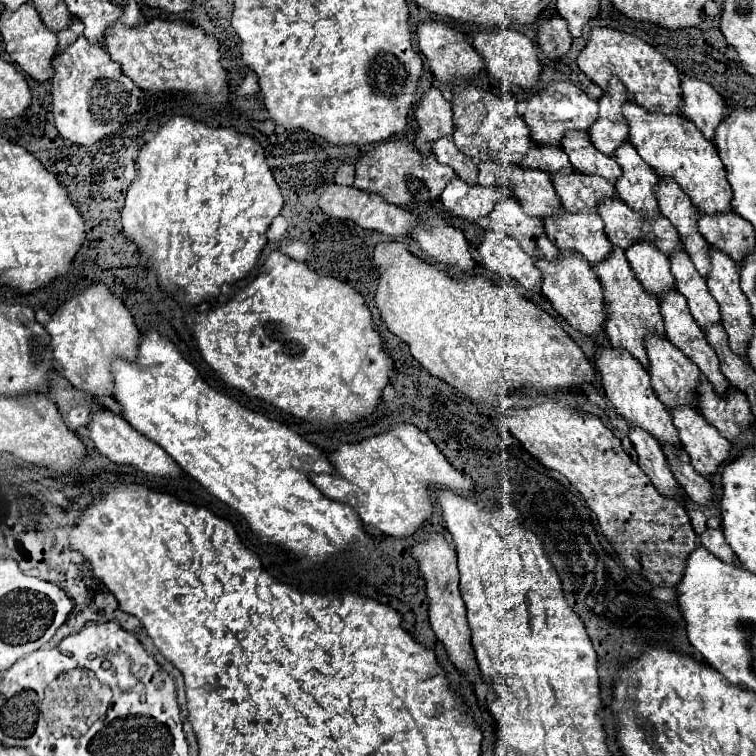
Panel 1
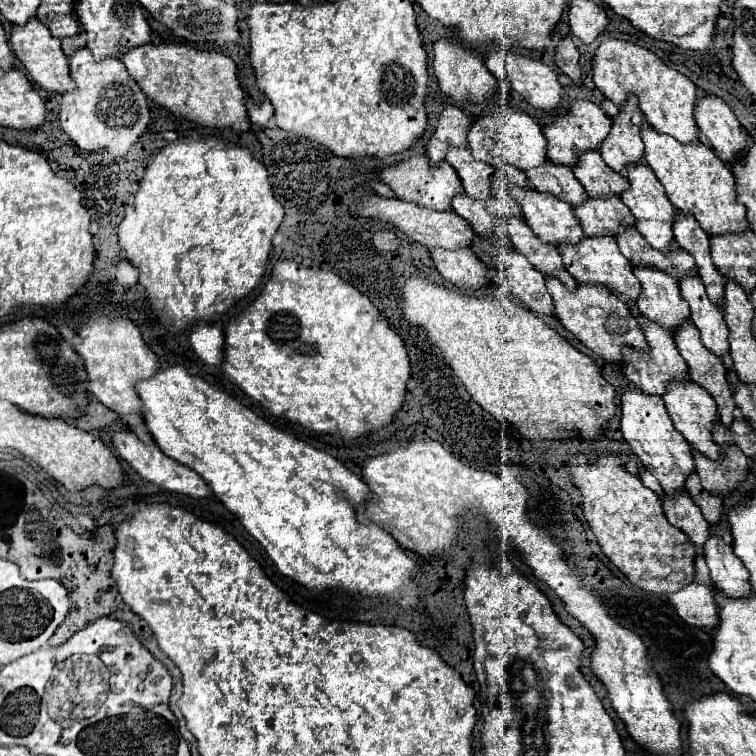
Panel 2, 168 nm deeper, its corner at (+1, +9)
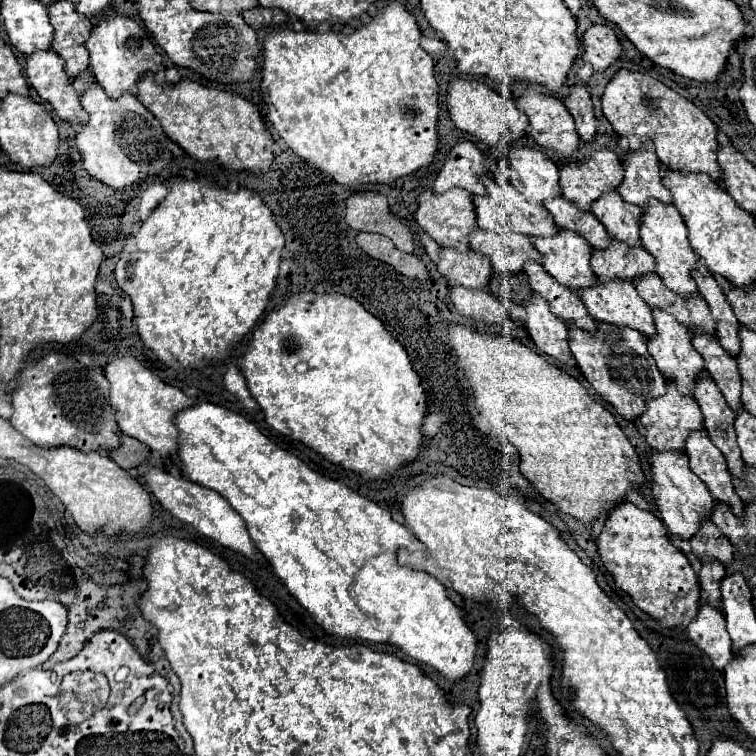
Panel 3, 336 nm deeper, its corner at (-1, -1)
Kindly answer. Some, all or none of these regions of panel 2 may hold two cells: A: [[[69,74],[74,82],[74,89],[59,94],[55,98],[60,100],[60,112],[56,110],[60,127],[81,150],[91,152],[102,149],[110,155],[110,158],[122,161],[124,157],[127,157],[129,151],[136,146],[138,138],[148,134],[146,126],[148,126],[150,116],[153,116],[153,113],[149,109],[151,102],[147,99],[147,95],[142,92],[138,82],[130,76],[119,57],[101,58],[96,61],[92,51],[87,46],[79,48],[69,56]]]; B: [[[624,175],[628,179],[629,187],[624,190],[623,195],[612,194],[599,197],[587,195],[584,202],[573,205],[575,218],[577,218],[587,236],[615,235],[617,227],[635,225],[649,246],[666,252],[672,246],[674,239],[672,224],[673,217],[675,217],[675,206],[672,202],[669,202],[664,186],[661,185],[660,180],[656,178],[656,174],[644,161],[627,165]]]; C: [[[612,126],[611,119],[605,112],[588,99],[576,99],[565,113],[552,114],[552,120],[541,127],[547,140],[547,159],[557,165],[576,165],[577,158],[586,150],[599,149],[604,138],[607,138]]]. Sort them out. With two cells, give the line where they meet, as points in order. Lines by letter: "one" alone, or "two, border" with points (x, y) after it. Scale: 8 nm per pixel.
A: one
B: two, border (621, 195), (621, 200), (634, 218), (635, 224)
C: one

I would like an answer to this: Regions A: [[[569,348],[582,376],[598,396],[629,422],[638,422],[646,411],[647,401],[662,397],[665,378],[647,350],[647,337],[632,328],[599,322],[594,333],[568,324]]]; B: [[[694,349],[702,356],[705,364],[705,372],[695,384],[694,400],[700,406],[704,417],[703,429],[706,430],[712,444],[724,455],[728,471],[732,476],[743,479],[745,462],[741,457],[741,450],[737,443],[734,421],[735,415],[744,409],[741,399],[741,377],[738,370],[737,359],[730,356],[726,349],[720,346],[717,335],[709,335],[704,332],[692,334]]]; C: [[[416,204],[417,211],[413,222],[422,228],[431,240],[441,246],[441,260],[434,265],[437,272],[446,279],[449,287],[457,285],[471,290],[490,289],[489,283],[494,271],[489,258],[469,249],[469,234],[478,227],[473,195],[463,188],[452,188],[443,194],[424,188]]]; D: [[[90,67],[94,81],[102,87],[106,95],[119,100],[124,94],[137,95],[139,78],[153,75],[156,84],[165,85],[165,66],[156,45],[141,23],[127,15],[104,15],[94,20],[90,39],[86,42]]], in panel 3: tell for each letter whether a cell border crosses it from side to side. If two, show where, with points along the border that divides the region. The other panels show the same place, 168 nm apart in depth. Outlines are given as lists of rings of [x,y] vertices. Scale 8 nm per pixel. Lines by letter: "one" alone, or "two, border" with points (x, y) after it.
A: one
B: two, border (705, 370), (706, 374), (715, 383), (725, 403), (735, 414)
C: two, border (441, 247), (454, 247), (459, 251), (468, 250)
D: one

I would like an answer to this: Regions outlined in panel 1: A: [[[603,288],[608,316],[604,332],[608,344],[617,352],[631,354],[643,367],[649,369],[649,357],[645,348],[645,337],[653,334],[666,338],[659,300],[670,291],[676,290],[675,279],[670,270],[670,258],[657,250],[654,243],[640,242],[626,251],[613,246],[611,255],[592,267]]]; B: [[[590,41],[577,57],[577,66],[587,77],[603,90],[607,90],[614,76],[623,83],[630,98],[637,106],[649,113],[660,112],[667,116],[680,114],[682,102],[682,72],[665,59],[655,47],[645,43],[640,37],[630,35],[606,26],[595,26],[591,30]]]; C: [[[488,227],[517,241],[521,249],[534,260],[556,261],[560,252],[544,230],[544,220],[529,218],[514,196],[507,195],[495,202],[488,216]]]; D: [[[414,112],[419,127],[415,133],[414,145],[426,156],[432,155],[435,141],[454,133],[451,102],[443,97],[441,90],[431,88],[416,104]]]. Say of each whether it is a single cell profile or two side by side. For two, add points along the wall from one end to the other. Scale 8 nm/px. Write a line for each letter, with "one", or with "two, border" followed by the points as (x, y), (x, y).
A: two, border (625, 251), (624, 256), (632, 274), (639, 284), (658, 301)
B: one
C: one
D: one

